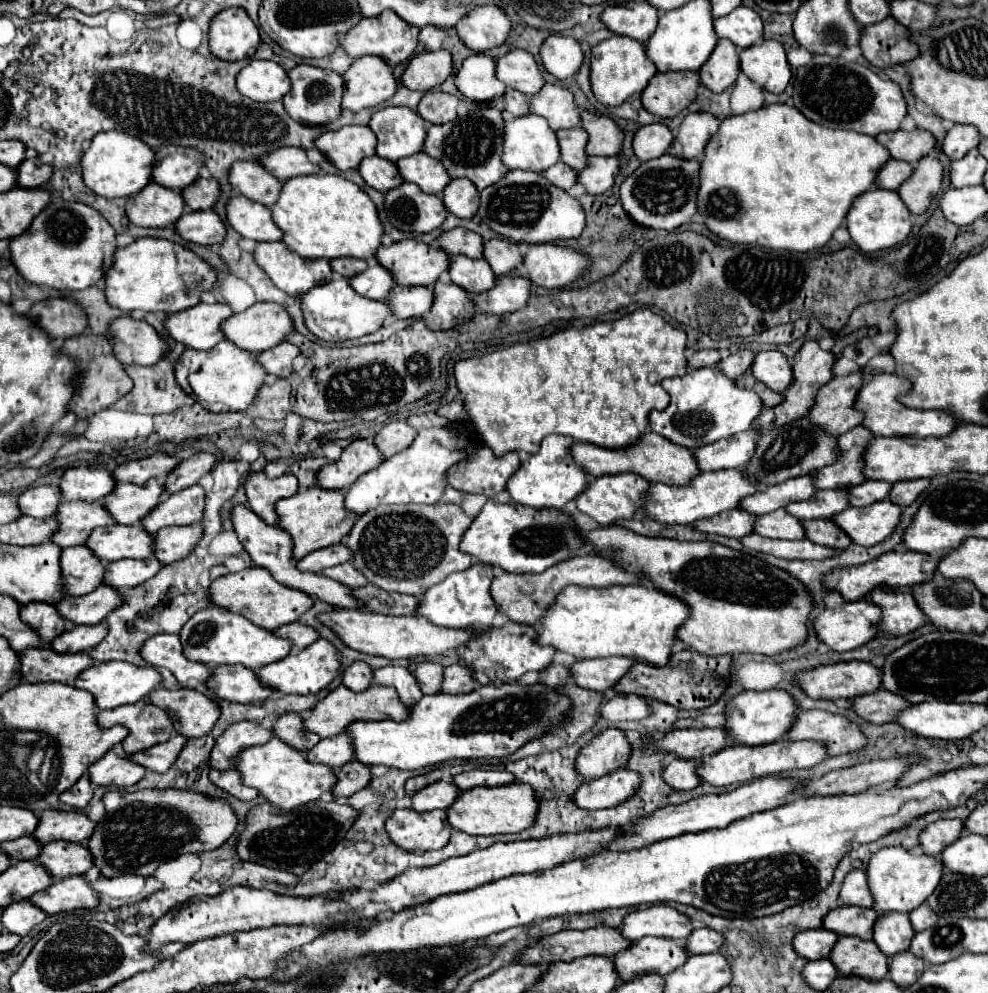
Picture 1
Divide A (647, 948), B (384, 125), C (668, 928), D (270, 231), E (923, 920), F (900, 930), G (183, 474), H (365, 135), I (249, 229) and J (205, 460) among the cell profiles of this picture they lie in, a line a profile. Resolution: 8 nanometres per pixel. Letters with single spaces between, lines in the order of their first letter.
A
B
C
D I
E
F
G J
H

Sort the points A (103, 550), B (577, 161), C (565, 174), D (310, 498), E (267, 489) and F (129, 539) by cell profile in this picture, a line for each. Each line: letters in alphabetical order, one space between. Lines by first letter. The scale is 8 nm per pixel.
A F
B
C
D
E

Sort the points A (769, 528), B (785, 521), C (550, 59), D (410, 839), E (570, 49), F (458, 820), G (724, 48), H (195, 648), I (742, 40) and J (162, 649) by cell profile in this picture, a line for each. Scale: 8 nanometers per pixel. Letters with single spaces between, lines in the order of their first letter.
A B
C E
D
F
G
H
I
J

